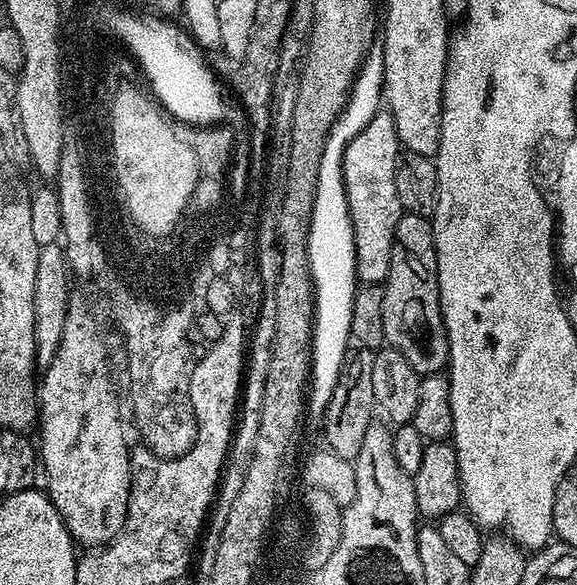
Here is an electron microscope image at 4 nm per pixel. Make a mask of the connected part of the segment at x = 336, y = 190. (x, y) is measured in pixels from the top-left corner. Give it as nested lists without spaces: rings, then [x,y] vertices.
[[[375,36],[370,43],[358,75],[354,79],[353,89],[350,91],[349,101],[341,111],[340,117],[333,123],[329,131],[328,141],[325,142],[323,156],[320,157],[320,168],[317,170],[316,197],[313,199],[312,221],[309,227],[309,267],[311,279],[314,283],[314,331],[311,339],[311,379],[307,396],[306,418],[304,429],[314,437],[323,432],[323,421],[327,406],[331,403],[332,393],[339,381],[339,373],[344,369],[343,357],[349,351],[353,299],[358,290],[357,275],[355,273],[355,234],[352,233],[351,213],[348,209],[346,186],[343,183],[343,155],[347,151],[352,138],[364,129],[382,105],[382,85],[384,73],[384,45],[382,36]]]

